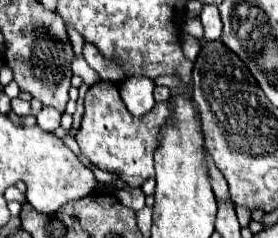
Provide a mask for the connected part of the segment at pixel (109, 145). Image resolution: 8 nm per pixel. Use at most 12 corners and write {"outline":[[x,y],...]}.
{"outline":[[119,87],[85,95],[75,141],[95,167],[129,187],[153,177],[165,101],[143,117]]}

